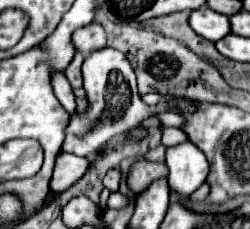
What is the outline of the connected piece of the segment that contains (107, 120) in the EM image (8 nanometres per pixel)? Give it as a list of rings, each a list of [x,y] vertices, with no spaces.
[[[114,48],[94,50],[86,56],[82,64],[82,76],[84,76],[84,90],[88,94],[88,114],[86,116],[70,116],[68,134],[62,144],[64,152],[72,152],[76,156],[92,156],[104,142],[108,142],[112,136],[134,128],[142,120],[150,118],[154,112],[168,112],[168,102],[160,100],[158,106],[148,106],[140,100],[138,88],[136,88],[136,76],[128,62],[128,58]]]

